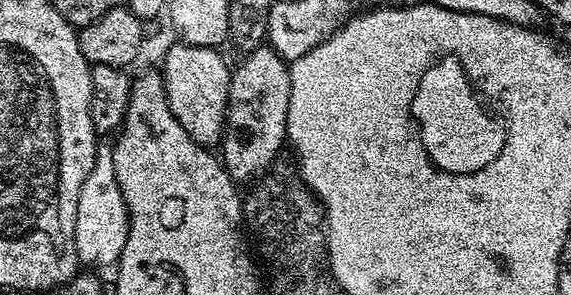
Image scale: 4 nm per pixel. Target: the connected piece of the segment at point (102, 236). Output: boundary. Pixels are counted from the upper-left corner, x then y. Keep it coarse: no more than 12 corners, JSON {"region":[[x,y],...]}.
{"region":[[113,143],[76,203],[75,243],[85,266],[114,266],[129,232]]}

